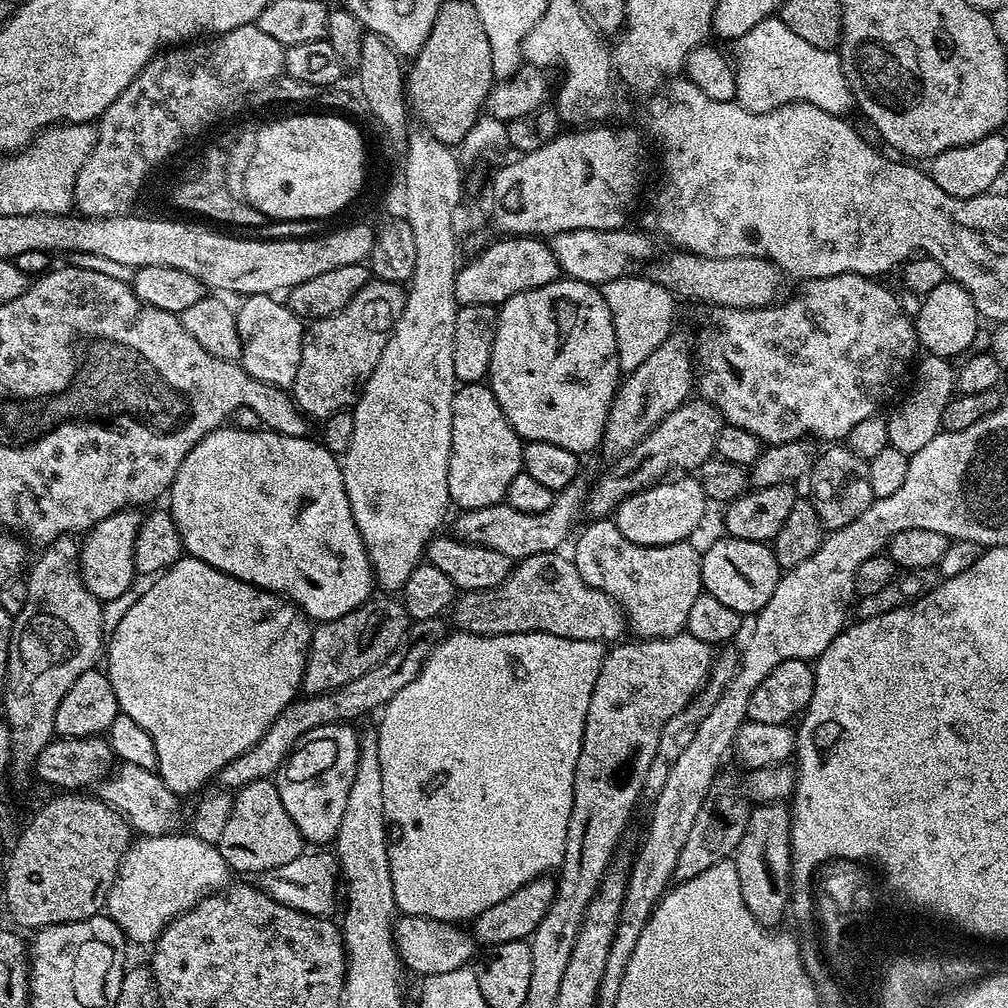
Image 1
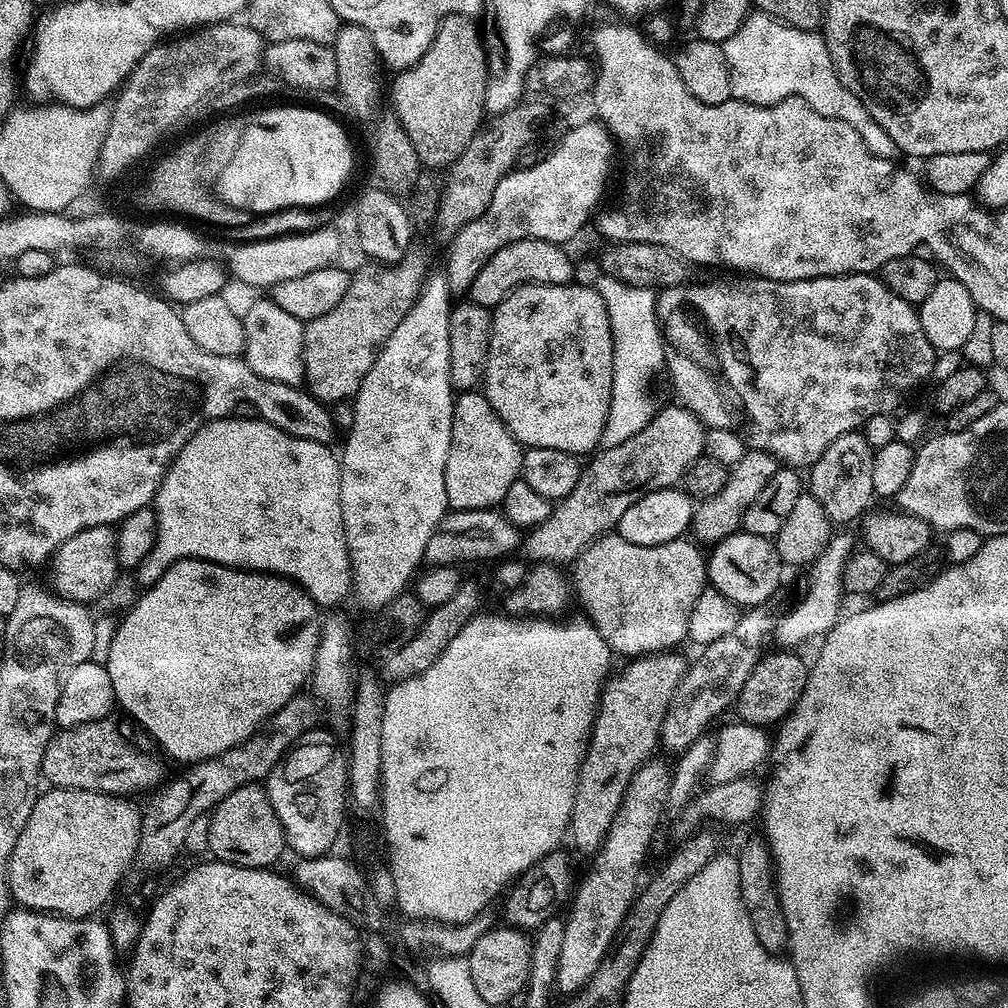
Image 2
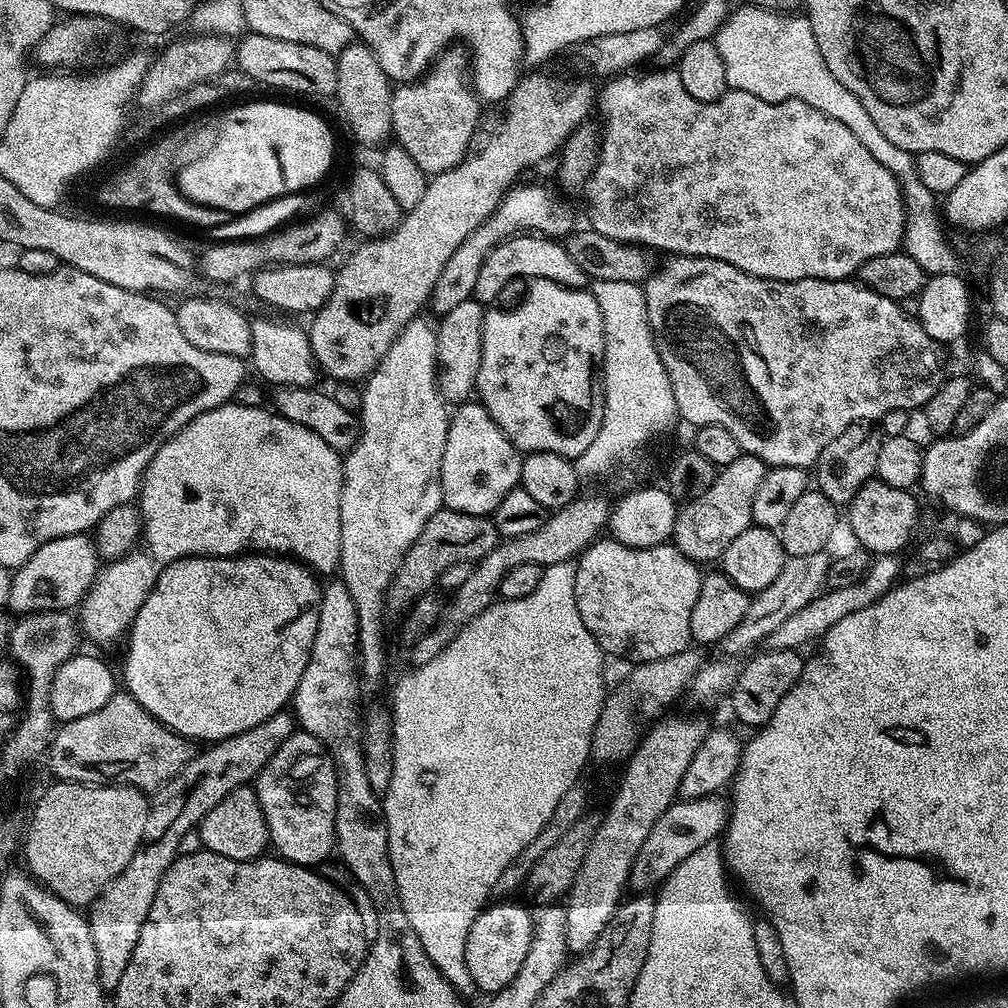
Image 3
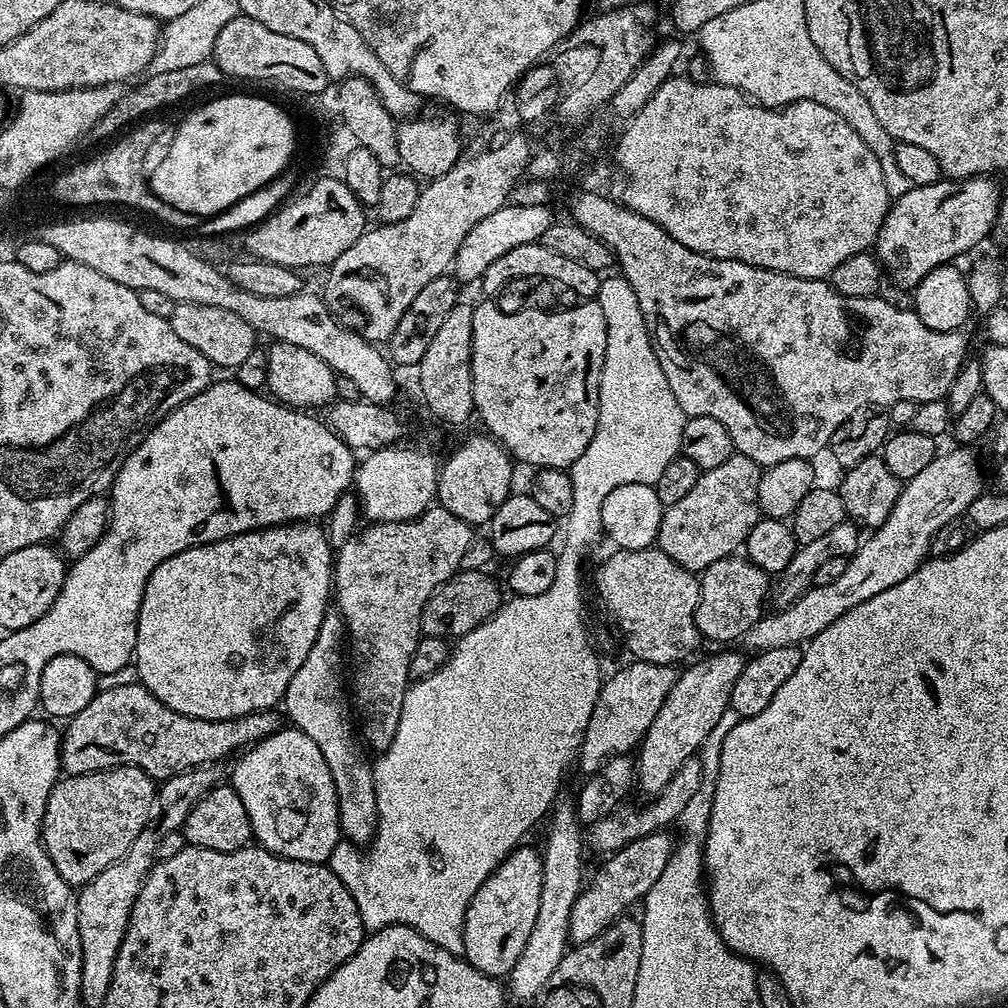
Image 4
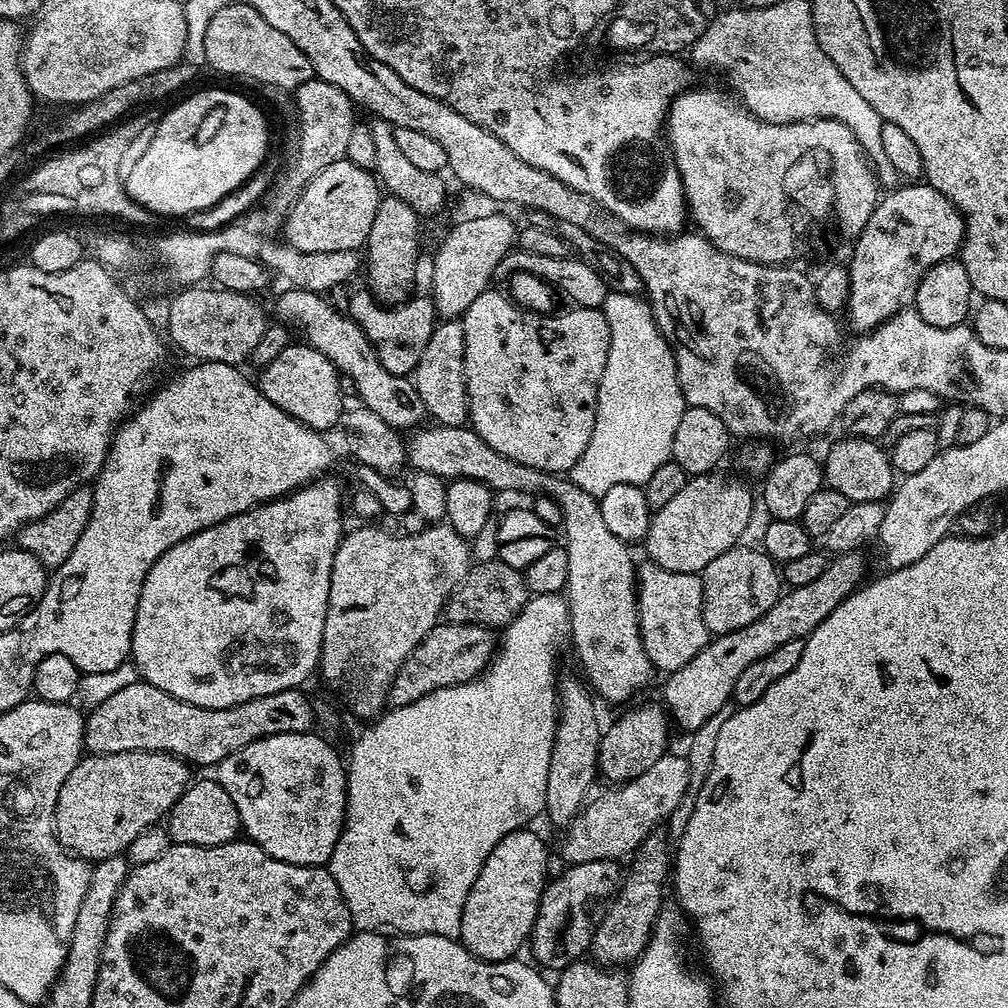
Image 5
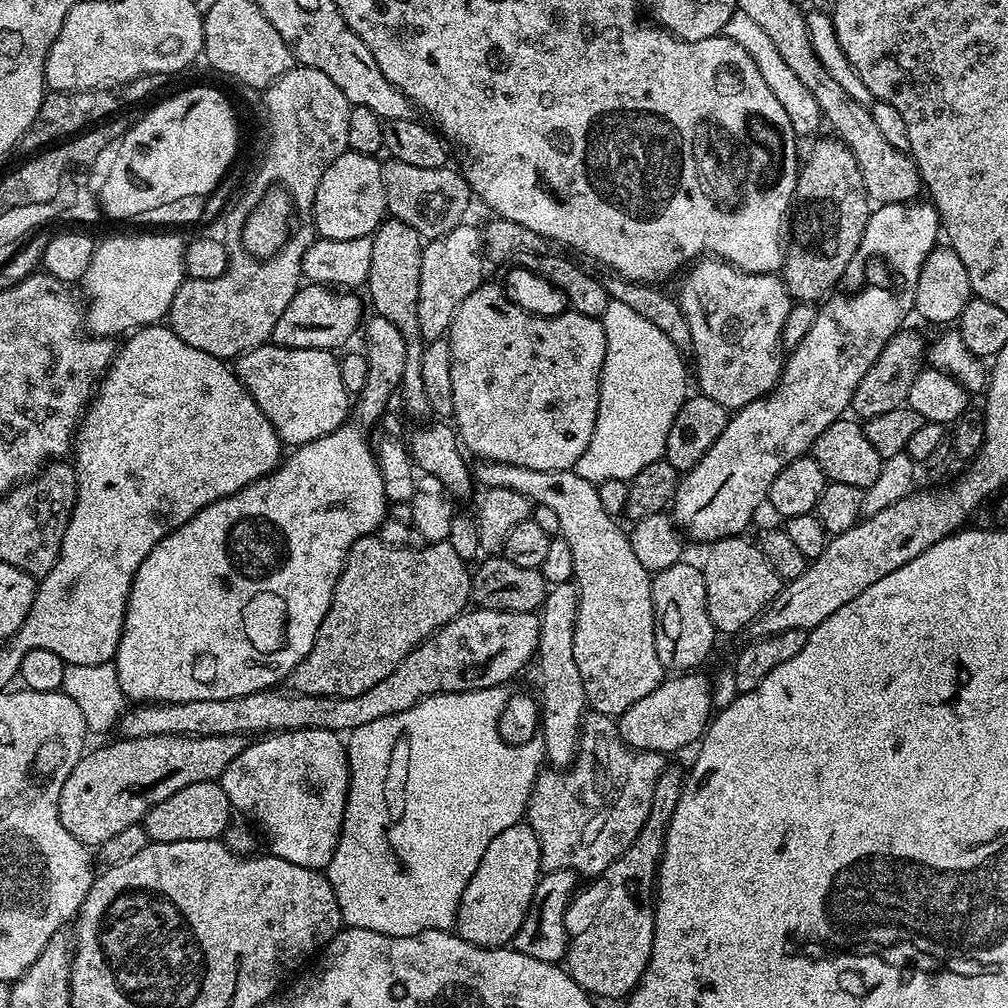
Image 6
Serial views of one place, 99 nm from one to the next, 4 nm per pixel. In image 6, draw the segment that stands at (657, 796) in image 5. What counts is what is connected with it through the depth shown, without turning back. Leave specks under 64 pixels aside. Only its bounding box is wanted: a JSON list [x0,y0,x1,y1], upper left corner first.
[526,711,666,878]

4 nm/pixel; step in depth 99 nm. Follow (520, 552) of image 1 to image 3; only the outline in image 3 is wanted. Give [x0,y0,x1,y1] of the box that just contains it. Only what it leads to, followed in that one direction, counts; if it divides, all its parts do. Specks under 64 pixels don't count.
[390,507,498,606]

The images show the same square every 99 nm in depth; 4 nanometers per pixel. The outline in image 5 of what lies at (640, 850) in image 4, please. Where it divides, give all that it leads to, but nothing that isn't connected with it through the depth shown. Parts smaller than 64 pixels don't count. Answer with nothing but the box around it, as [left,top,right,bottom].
[530,860,622,969]

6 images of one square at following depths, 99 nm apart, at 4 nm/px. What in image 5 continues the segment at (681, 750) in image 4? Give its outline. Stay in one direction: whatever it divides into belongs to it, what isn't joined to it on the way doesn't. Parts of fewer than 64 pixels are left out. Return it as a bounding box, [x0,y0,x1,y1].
[664,551,865,732]

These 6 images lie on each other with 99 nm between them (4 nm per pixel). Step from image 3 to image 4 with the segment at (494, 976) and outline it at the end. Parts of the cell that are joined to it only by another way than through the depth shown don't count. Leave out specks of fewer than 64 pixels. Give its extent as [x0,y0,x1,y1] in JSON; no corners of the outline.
[464,846,543,977]

